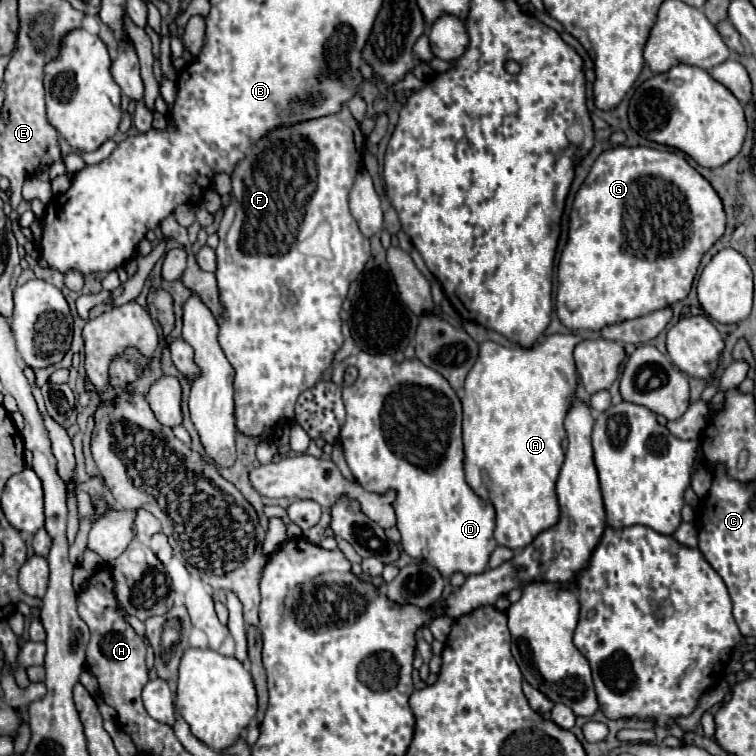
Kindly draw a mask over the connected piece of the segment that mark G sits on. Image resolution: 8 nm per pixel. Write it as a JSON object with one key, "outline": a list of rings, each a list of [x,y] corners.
{"outline":[[[616,146],[598,156],[594,162],[588,178],[584,180],[582,188],[576,194],[574,208],[570,214],[570,234],[568,234],[568,244],[562,252],[560,264],[558,264],[558,290],[556,290],[556,314],[560,322],[570,328],[570,330],[600,330],[608,324],[618,324],[624,320],[632,320],[636,316],[646,316],[648,312],[656,312],[662,308],[668,308],[680,300],[684,300],[692,288],[692,280],[696,276],[696,270],[700,266],[702,254],[724,234],[724,224],[726,224],[726,214],[722,210],[722,202],[714,188],[704,180],[682,156],[668,152],[668,150],[656,150],[656,148],[646,148],[646,146]]]}

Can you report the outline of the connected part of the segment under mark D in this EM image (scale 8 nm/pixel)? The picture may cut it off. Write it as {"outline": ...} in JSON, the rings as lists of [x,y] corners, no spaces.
{"outline":[[[360,350],[358,354],[348,356],[346,360],[338,362],[334,366],[334,370],[332,370],[332,382],[342,384],[342,374],[344,374],[344,368],[348,368],[348,366],[356,366],[358,368],[356,382],[342,390],[342,398],[344,398],[344,406],[346,406],[346,422],[340,428],[340,444],[344,448],[344,458],[346,458],[346,462],[350,466],[350,472],[354,474],[354,478],[364,488],[368,488],[368,492],[382,494],[386,490],[396,490],[396,500],[394,500],[392,506],[394,506],[396,516],[398,516],[398,530],[402,534],[402,548],[404,548],[406,554],[410,554],[412,558],[414,556],[426,558],[428,564],[432,564],[432,566],[440,568],[440,572],[444,572],[444,578],[448,578],[454,572],[462,572],[464,576],[484,572],[486,566],[488,566],[488,558],[490,558],[492,550],[498,546],[494,536],[492,536],[492,530],[494,530],[494,524],[496,524],[496,512],[494,512],[492,504],[488,500],[480,498],[478,494],[474,494],[474,490],[466,482],[466,476],[464,476],[464,448],[462,448],[462,404],[460,404],[460,398],[456,396],[454,388],[448,384],[448,380],[444,380],[444,376],[440,376],[440,372],[424,366],[416,358],[396,362],[388,354],[368,354],[364,350]]]}

